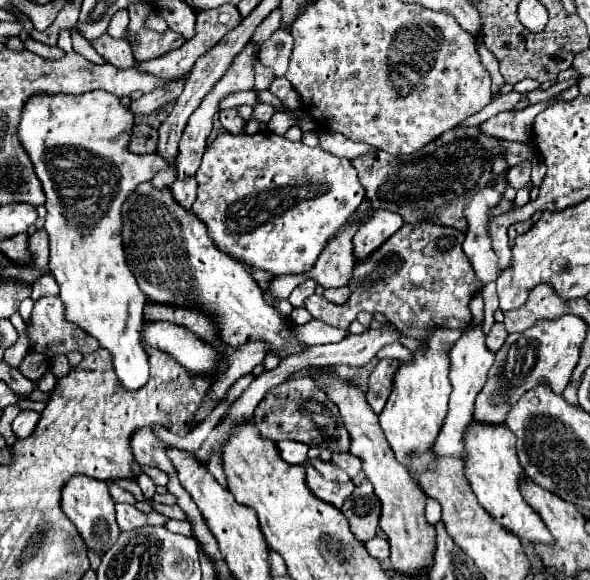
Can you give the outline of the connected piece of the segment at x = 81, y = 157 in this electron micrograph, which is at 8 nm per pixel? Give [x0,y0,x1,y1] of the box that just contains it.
[19,90,168,390]

